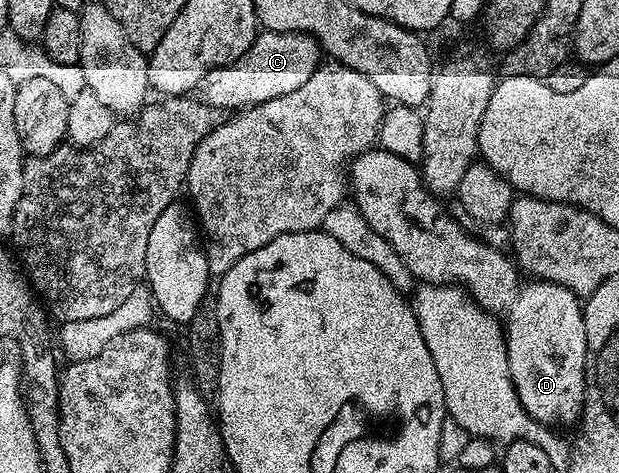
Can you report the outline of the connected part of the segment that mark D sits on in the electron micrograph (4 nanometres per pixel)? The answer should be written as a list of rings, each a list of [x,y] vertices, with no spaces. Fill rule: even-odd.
[[[374,146],[370,148],[368,152],[360,152],[360,154],[351,161],[347,169],[347,184],[351,189],[352,203],[357,205],[357,209],[363,214],[363,218],[367,218],[367,226],[371,226],[371,230],[375,230],[375,234],[383,234],[383,238],[387,238],[387,242],[391,242],[391,246],[395,246],[395,254],[399,254],[399,258],[403,258],[403,266],[407,266],[407,270],[411,270],[414,281],[420,282],[421,284],[452,284],[454,286],[460,286],[473,297],[474,302],[476,302],[479,307],[485,309],[486,312],[500,314],[503,317],[505,349],[507,350],[507,362],[509,363],[509,378],[515,386],[517,397],[523,406],[523,410],[527,410],[529,417],[546,426],[569,424],[572,420],[573,423],[580,421],[581,401],[585,398],[585,351],[587,350],[587,342],[585,341],[585,314],[582,301],[578,296],[571,290],[567,290],[563,286],[552,284],[546,280],[534,279],[532,282],[529,282],[533,284],[525,284],[520,288],[520,286],[517,285],[517,276],[519,277],[518,265],[514,263],[508,255],[505,257],[499,249],[492,248],[491,245],[484,244],[483,241],[476,240],[473,236],[468,236],[468,234],[457,225],[456,218],[441,205],[444,203],[425,187],[425,182],[421,178],[418,165],[412,160],[404,160],[396,156],[393,152],[387,151],[386,148]]]

